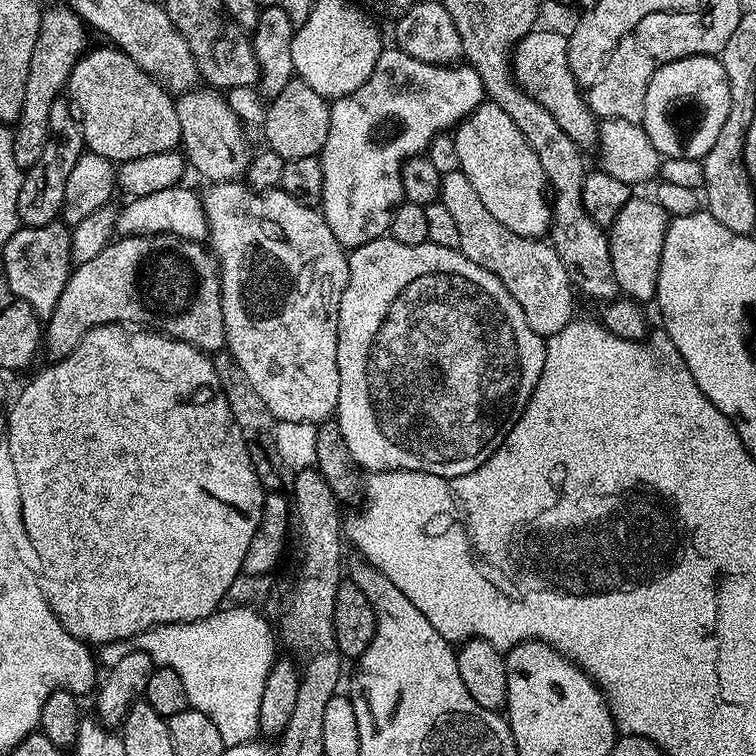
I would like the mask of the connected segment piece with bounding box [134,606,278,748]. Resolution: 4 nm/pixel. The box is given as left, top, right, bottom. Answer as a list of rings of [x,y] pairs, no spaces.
[[[219,609],[201,620],[159,624],[134,638],[135,647],[150,654],[156,665],[172,668],[182,678],[189,705],[218,726],[225,748],[257,739],[262,690],[278,659],[273,625],[271,628],[254,609]]]

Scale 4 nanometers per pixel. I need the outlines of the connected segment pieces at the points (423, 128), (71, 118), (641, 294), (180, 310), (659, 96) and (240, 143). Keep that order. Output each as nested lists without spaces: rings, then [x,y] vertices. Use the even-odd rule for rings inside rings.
[[[388,46],[383,49],[368,81],[362,83],[362,86],[359,86],[353,93],[333,99],[330,104],[330,134],[326,134],[326,146],[320,151],[319,155],[320,165],[322,166],[322,198],[320,199],[320,208],[324,213],[326,226],[330,226],[330,234],[334,234],[334,238],[338,238],[338,242],[346,250],[351,250],[358,246],[366,246],[366,242],[379,240],[387,233],[394,210],[405,201],[402,188],[402,174],[400,173],[404,161],[409,160],[412,156],[427,153],[428,143],[432,139],[455,129],[460,121],[467,118],[479,104],[485,103],[486,100],[482,78],[478,78],[476,71],[467,62],[457,62],[451,66],[447,64],[427,64],[426,62],[418,62],[418,58],[410,58],[410,54],[401,52],[399,47],[391,47]]]
[[[67,99],[56,100],[50,106],[50,122],[48,123],[48,137],[46,138],[46,150],[42,150],[42,158],[34,162],[34,166],[24,173],[22,190],[18,194],[18,218],[25,228],[34,226],[46,226],[57,223],[58,217],[64,211],[64,195],[66,194],[66,178],[70,178],[70,170],[74,170],[74,162],[86,151],[84,143],[84,131],[80,129],[80,122],[73,105]]]
[[[634,194],[618,210],[618,218],[606,229],[610,246],[610,266],[614,266],[617,289],[627,299],[637,302],[655,301],[658,286],[658,270],[662,262],[662,246],[666,242],[666,230],[670,217],[655,199],[648,200]]]
[[[170,234],[120,236],[113,239],[112,243],[106,246],[106,250],[102,250],[102,254],[97,254],[94,258],[90,258],[90,262],[82,262],[75,265],[69,274],[66,290],[62,290],[62,298],[58,298],[58,306],[54,306],[54,314],[47,320],[46,327],[42,332],[42,348],[46,356],[48,352],[49,357],[47,359],[52,362],[65,360],[76,349],[78,342],[82,342],[82,338],[89,330],[103,324],[151,326],[155,331],[163,335],[173,336],[175,340],[192,344],[205,354],[215,354],[221,351],[225,347],[226,341],[224,338],[224,319],[222,318],[222,298],[220,297],[220,266],[211,247],[205,246],[199,240],[187,240],[186,238],[178,238]]]
[[[691,56],[675,60],[669,64],[660,64],[646,86],[646,106],[642,126],[659,150],[661,157],[690,158],[703,161],[705,154],[714,146],[718,133],[726,123],[726,114],[730,114],[730,82],[726,82],[726,70],[715,56]]]
[[[197,86],[188,92],[179,93],[175,97],[178,126],[180,127],[179,147],[184,153],[185,161],[200,176],[205,176],[205,181],[219,182],[222,180],[239,181],[248,171],[248,164],[252,161],[254,148],[248,145],[248,136],[245,125],[230,110],[227,99],[217,89],[207,86]]]

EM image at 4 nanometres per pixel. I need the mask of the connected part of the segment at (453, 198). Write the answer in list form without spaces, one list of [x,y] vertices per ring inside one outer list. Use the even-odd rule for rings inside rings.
[[[462,171],[443,173],[439,203],[450,210],[450,215],[458,225],[458,251],[470,258],[470,262],[490,270],[490,274],[494,274],[494,278],[498,278],[498,282],[510,290],[514,302],[522,306],[522,314],[526,314],[530,330],[547,338],[572,323],[574,289],[566,274],[566,266],[562,266],[562,258],[558,258],[551,243],[506,230],[506,226],[502,226],[502,222],[498,222],[498,218],[494,218],[486,206],[482,206],[482,198],[478,198],[474,186],[470,186],[470,178],[466,178]]]

